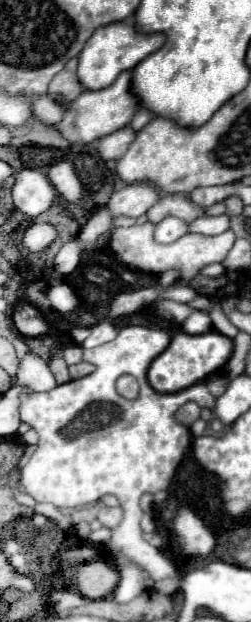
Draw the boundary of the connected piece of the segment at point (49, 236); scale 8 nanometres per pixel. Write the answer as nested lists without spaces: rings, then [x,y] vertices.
[[[35,221],[35,223],[33,223],[31,227],[27,227],[27,231],[23,233],[21,245],[23,245],[29,253],[41,253],[41,251],[49,249],[55,239],[57,239],[57,229],[55,229],[51,223]]]

